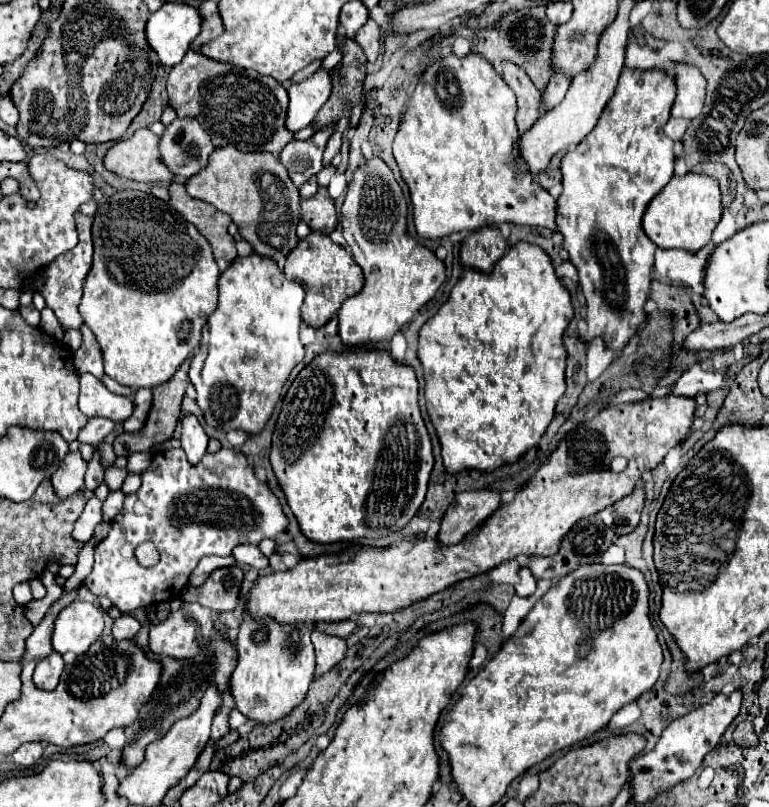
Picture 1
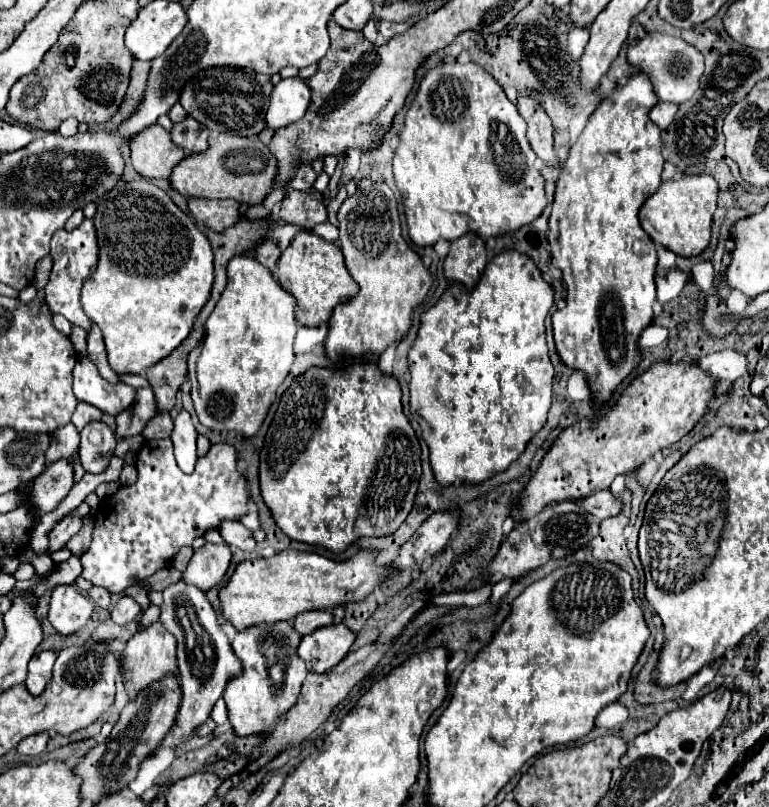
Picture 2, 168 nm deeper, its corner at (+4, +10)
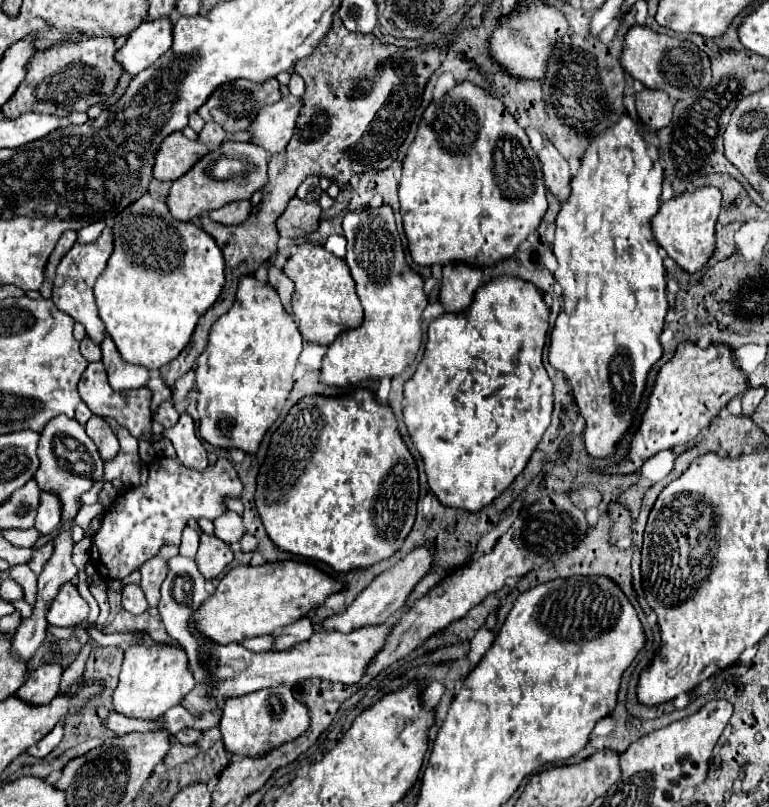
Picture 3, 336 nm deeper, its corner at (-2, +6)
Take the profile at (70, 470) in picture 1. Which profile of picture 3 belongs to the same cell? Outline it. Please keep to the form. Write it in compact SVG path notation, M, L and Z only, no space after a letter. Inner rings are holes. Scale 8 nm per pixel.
M42 491L34 527L40 531L40 535L48 535L58 527L58 523L60 523L60 497L56 497L56 493Z

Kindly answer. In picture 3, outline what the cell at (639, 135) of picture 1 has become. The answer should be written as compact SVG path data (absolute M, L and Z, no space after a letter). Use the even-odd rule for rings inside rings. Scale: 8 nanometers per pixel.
M622 113L610 129L598 133L588 145L580 169L570 181L570 197L560 205L556 217L554 255L558 269L554 277L562 287L564 307L550 333L548 361L564 373L574 389L574 401L586 419L586 451L592 457L610 457L614 453L616 441L624 435L638 409L648 371L662 357L658 335L668 311L666 269L650 229L650 219L660 207L662 181L664 169L658 161L658 149L644 139L640 121Z

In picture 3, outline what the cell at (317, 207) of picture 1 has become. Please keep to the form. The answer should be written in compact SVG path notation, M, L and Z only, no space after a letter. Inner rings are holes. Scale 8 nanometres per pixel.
M294 197L288 203L282 217L276 221L278 233L282 237L306 237L318 229L320 213L322 209L318 201L308 203L308 201L300 201L298 197Z

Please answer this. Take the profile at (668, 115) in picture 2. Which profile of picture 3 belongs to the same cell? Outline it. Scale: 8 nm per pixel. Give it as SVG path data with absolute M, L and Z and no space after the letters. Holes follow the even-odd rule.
M644 89L636 95L636 107L642 123L652 131L660 131L670 125L674 101L664 91Z

